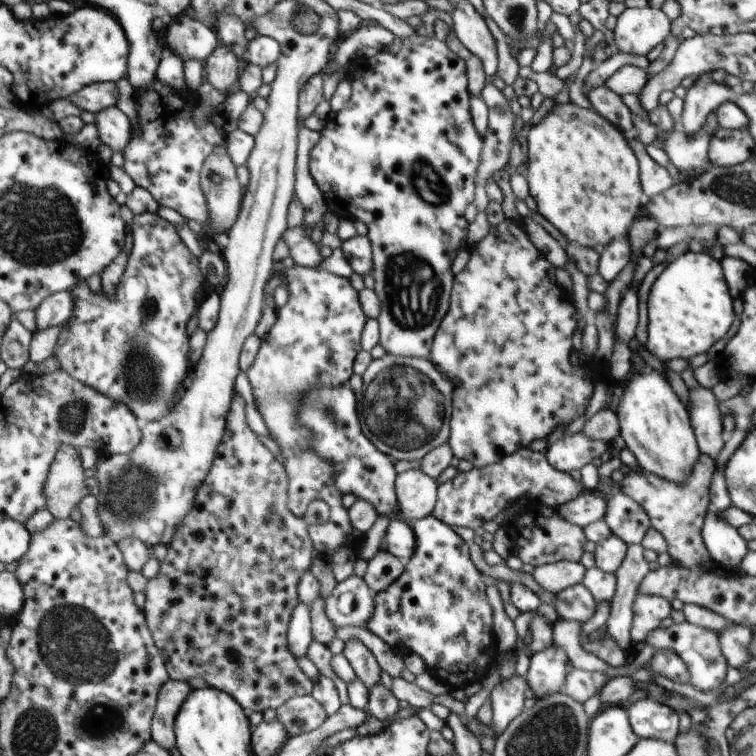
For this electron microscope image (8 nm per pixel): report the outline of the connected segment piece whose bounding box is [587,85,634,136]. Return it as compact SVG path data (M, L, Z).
M603 85L592 88L587 98L598 115L615 124L624 134L630 136L634 133L632 114L618 94Z

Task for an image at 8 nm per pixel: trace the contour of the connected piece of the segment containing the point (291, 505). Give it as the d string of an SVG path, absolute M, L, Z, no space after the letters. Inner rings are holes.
M292 266L284 272L289 287L288 302L276 311L276 322L267 334L259 338L260 347L252 364L247 371L255 403L262 419L266 423L270 434L278 443L289 479L287 491L287 508L296 517L304 517L308 506L315 500L325 502L330 509L330 519L325 524L312 524L307 530L315 547L315 553L330 561L336 550L350 539L356 542L358 535L354 534L350 525L347 510L342 505L342 494L335 486L335 473L333 467L320 459L309 450L309 431L297 424L297 404L307 391L313 387L336 387L344 385L353 375L353 363L361 348L361 333L367 322L359 302L359 292L352 288L347 278L336 276L326 270L311 267Z

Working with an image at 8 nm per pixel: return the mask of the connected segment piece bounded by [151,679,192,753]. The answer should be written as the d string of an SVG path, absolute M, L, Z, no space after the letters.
M169 679L159 689L153 720L151 721L151 740L168 753L174 750L174 722L181 703L192 688L186 681Z

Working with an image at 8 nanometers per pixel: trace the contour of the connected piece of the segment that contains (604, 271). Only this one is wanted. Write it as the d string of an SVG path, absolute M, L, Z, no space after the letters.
M628 234L624 237L613 239L600 252L598 273L610 284L631 262L632 258L633 251Z

